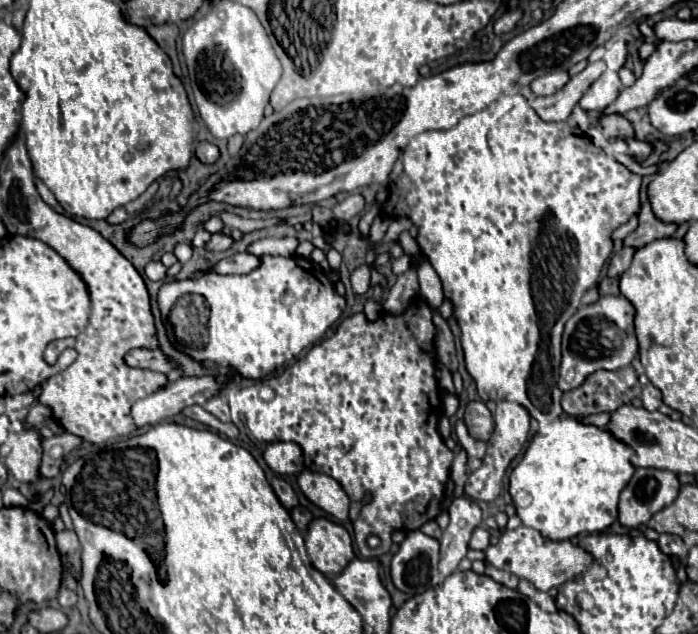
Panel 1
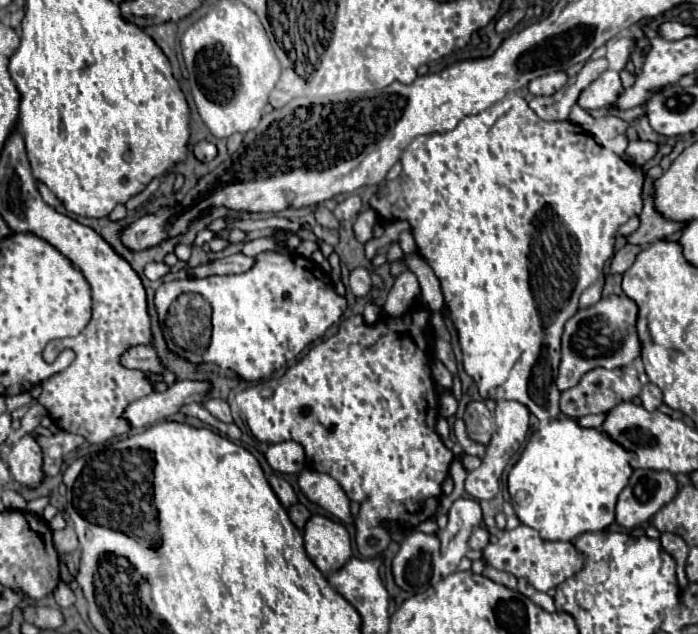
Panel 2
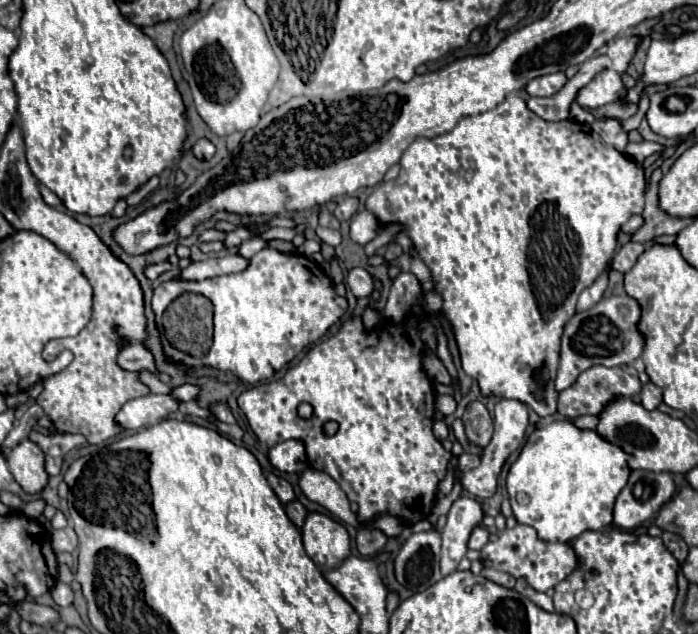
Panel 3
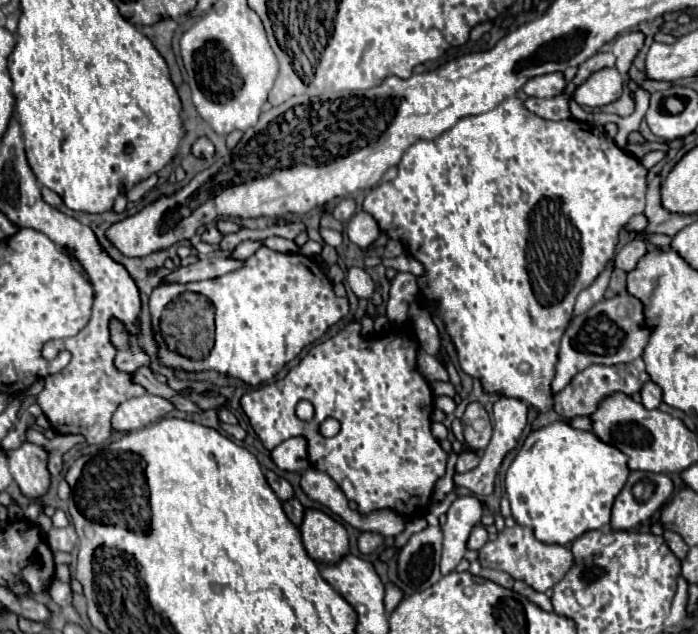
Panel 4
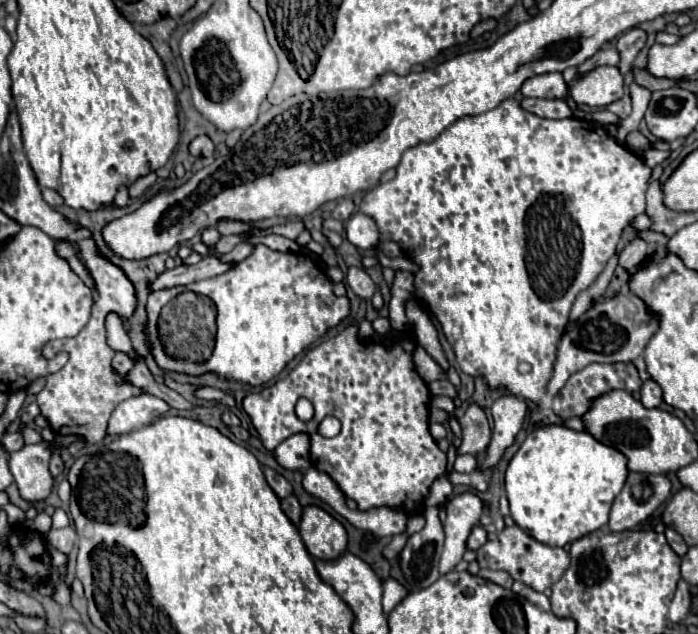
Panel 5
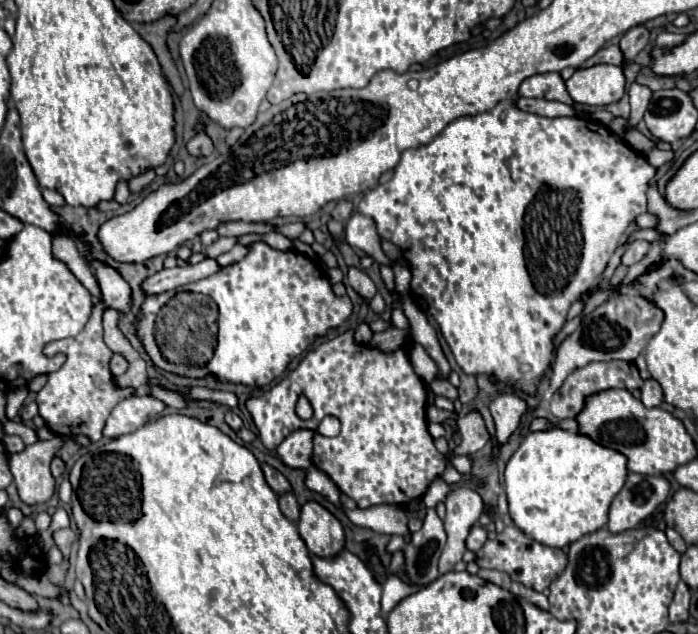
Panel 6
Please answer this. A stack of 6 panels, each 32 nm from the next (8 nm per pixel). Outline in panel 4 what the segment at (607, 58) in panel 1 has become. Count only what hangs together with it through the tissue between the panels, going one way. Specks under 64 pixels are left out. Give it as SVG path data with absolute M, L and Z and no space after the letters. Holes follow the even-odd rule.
M626 32L626 34L618 36L616 42L610 42L608 48L610 48L610 52L616 56L614 68L616 68L622 76L628 74L634 56L638 54L638 50L640 50L642 44L644 44L644 38L646 38L646 36L644 36L642 32Z

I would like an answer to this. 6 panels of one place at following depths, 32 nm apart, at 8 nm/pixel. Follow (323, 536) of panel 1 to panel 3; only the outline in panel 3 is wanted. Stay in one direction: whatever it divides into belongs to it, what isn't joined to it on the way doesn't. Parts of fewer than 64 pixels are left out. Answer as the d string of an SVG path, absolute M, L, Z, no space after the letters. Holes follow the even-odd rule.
M310 512L302 526L304 548L320 570L340 566L350 554L350 538L346 528L326 514Z

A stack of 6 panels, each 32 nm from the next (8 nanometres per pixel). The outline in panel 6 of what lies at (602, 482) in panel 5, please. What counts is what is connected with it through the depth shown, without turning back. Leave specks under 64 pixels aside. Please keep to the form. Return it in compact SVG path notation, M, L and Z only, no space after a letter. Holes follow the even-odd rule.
M558 428L530 432L504 470L510 518L524 536L546 546L564 548L608 522L610 502L624 486L626 476L626 458L588 436Z

